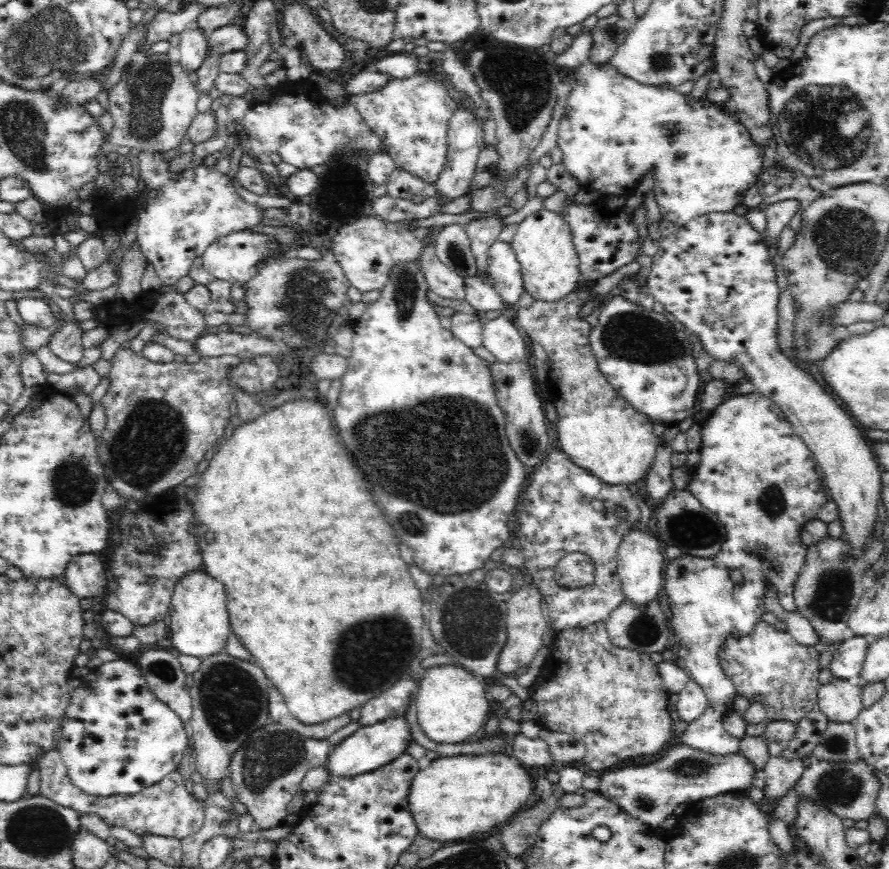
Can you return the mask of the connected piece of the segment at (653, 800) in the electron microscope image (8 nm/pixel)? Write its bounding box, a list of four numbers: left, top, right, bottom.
[598,745,762,830]

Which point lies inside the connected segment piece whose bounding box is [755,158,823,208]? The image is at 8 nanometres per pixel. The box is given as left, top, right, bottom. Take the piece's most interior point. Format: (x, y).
(777, 183)

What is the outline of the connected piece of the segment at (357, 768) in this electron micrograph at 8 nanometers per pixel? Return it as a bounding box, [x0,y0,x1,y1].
[325,716,412,777]

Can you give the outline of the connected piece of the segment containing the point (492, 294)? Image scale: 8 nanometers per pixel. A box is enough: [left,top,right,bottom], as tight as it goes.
[464,276,503,312]

